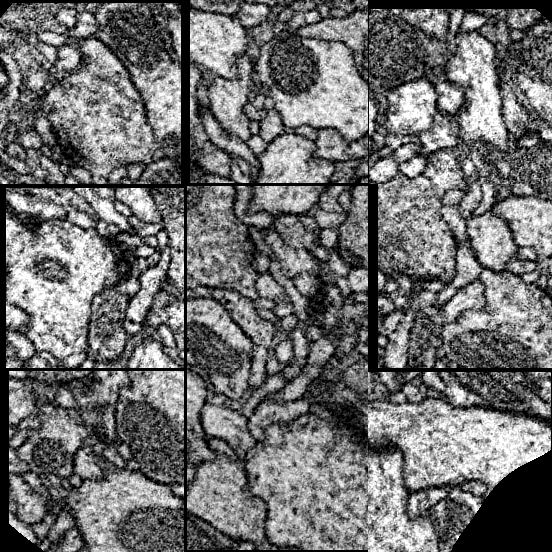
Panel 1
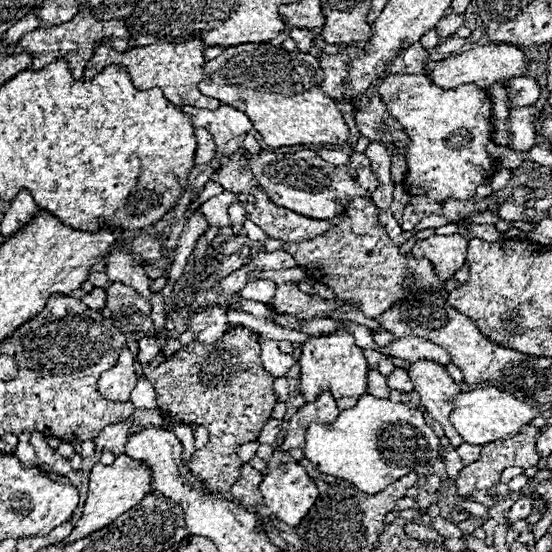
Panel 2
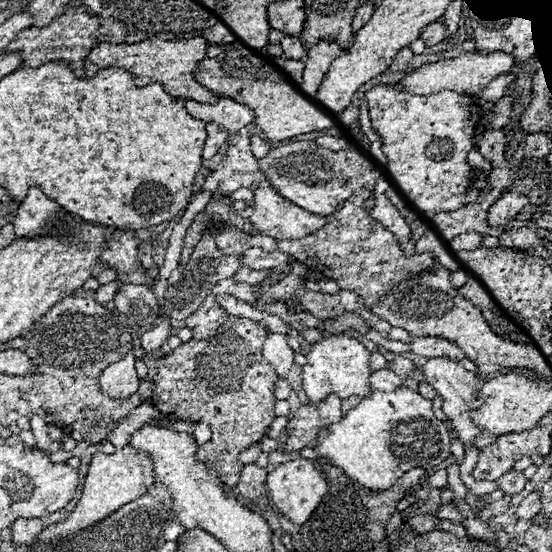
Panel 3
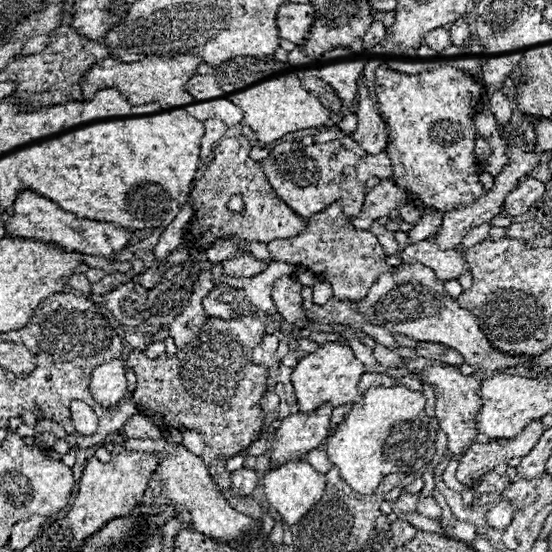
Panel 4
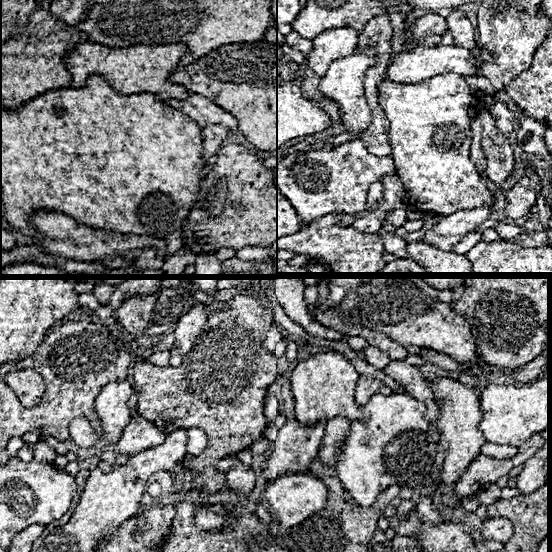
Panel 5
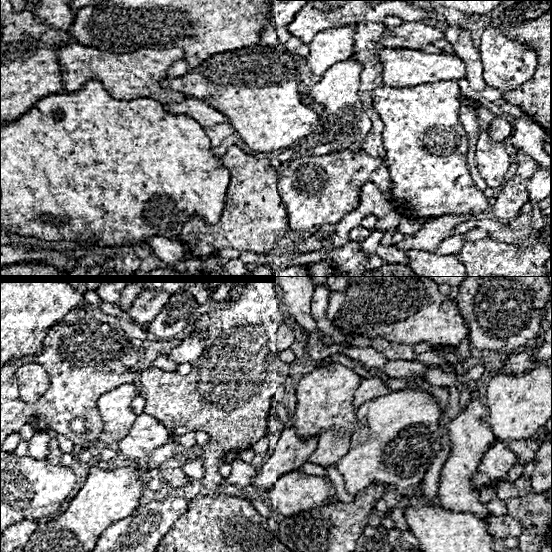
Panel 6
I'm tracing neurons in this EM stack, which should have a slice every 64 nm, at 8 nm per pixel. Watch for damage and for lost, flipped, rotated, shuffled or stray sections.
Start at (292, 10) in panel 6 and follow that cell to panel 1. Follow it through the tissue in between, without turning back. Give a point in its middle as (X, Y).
(86, 464)

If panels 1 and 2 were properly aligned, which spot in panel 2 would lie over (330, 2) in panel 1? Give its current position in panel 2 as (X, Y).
(412, 515)

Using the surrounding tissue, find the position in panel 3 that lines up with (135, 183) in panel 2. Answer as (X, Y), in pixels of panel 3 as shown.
(141, 179)

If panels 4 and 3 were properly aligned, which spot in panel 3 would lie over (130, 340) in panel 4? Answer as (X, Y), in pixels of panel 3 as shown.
(142, 339)

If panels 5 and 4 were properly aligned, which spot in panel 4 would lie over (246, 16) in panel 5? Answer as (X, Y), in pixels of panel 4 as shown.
(251, 29)

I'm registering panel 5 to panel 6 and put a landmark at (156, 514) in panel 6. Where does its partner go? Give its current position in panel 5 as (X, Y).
(152, 519)

